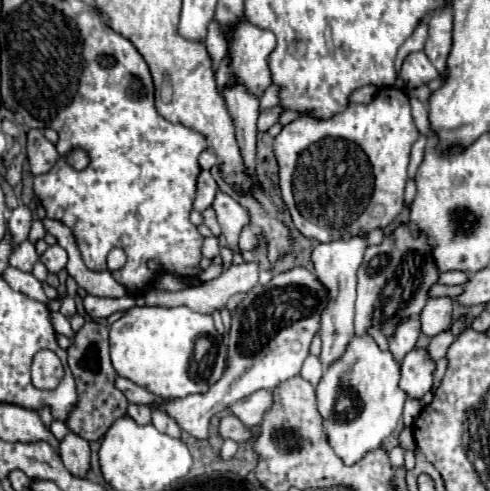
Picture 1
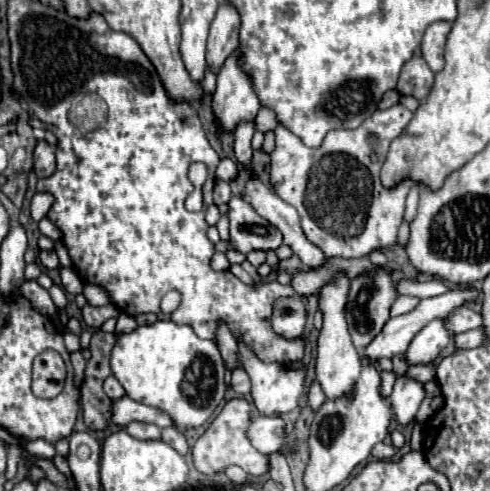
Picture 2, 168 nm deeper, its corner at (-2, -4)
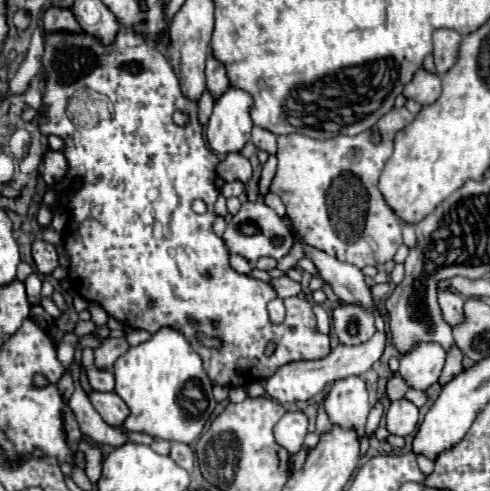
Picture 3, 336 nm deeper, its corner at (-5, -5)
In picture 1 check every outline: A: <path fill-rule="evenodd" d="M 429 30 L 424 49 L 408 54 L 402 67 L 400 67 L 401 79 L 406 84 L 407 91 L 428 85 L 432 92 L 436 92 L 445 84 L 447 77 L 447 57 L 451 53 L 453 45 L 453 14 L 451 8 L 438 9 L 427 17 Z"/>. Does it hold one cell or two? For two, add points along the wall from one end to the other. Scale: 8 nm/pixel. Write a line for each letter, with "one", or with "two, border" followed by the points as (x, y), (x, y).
A: two, border (424, 49), (427, 58), (438, 72), (438, 76), (427, 84)

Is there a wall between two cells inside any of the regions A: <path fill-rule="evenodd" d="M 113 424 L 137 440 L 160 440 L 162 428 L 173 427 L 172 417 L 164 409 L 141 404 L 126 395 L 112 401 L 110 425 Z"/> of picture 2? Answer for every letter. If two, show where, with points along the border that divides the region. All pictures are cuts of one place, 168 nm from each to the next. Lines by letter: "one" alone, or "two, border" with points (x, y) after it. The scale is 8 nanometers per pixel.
A: two, border (123, 428), (131, 421), (145, 421), (154, 423), (161, 429)

